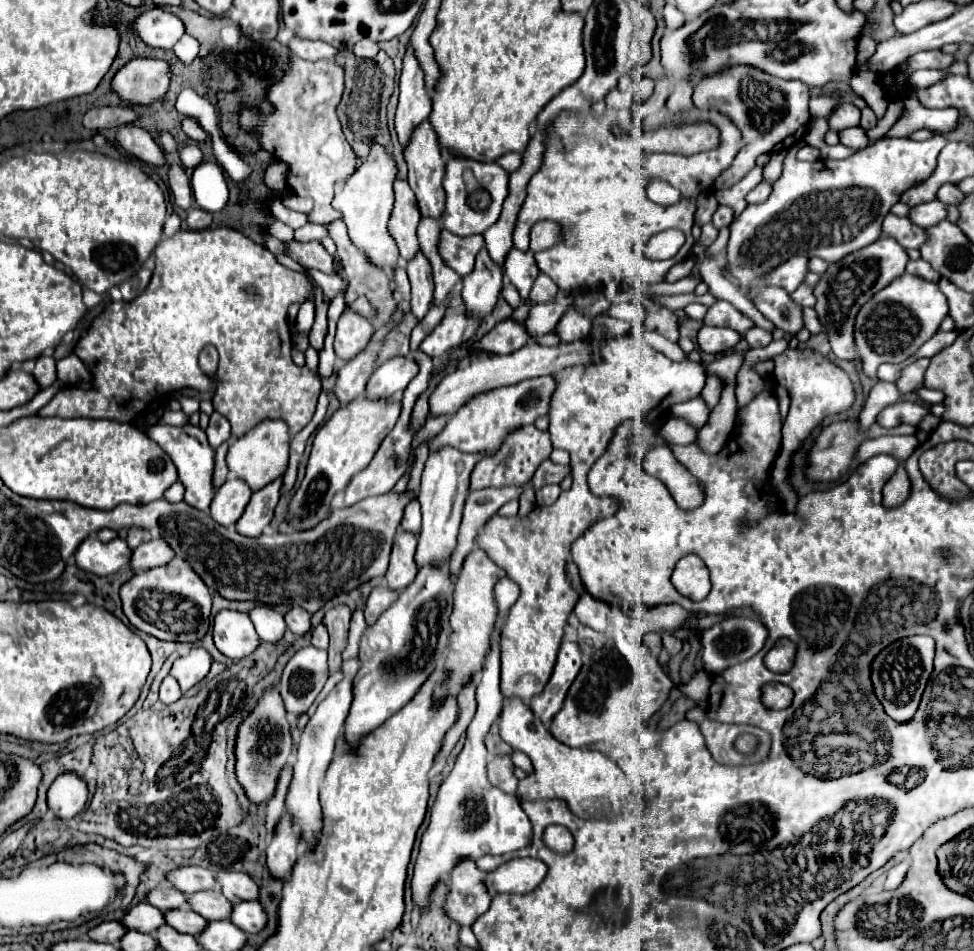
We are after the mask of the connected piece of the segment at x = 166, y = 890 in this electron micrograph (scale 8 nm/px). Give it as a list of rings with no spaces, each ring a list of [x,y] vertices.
[[[160,884],[156,890],[148,892],[146,902],[150,902],[152,906],[160,908],[160,910],[172,910],[172,908],[184,908],[188,906],[188,896],[176,888],[172,888],[170,884]]]

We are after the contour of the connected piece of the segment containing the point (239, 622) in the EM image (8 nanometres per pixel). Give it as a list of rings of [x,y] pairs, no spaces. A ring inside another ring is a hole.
[[[222,610],[214,618],[214,644],[224,656],[240,660],[258,648],[260,638],[248,614]]]

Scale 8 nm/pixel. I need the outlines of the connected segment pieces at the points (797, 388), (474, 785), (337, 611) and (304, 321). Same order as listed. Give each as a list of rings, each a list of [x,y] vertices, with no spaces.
[[[788,348],[774,358],[774,364],[776,364],[774,380],[776,380],[778,386],[784,386],[784,388],[786,388],[786,384],[790,384],[788,392],[790,392],[792,404],[790,404],[788,418],[784,422],[782,450],[780,450],[778,458],[774,460],[770,476],[772,476],[772,484],[778,488],[778,492],[782,496],[786,512],[794,512],[800,496],[790,486],[790,480],[788,480],[790,478],[790,466],[792,466],[792,456],[802,446],[802,442],[812,434],[812,430],[828,414],[844,412],[844,410],[850,408],[850,404],[854,402],[854,388],[852,388],[852,382],[850,382],[848,374],[842,368],[838,368],[828,358],[824,358],[822,354],[812,352],[812,350],[790,350]]]
[[[506,576],[500,578],[494,586],[494,598],[498,604],[498,622],[492,632],[490,650],[484,660],[482,668],[482,680],[476,688],[476,702],[478,710],[474,714],[474,720],[466,728],[466,742],[462,752],[456,758],[454,770],[448,774],[448,778],[442,782],[438,798],[432,806],[430,824],[422,836],[418,860],[414,866],[414,878],[412,878],[412,892],[414,892],[414,904],[418,906],[418,912],[422,912],[428,906],[428,896],[432,892],[432,886],[438,880],[448,880],[448,872],[452,870],[452,864],[462,858],[474,858],[478,860],[484,854],[506,854],[524,848],[532,838],[532,824],[526,816],[526,812],[520,806],[520,800],[516,796],[504,794],[502,790],[494,788],[488,782],[486,776],[486,746],[484,738],[490,730],[490,726],[498,720],[504,696],[500,692],[500,626],[504,618],[508,616],[508,610],[518,600],[520,588],[508,580]]]
[[[336,606],[332,610],[326,612],[324,616],[324,624],[330,632],[330,646],[328,646],[328,666],[330,666],[330,674],[334,674],[340,666],[342,666],[342,650],[346,648],[348,642],[348,628],[350,628],[350,616],[352,612],[348,610],[348,606]]]
[[[312,294],[300,306],[300,312],[298,312],[298,318],[296,318],[296,324],[294,324],[294,332],[296,334],[310,332],[310,328],[314,324],[314,314],[316,314],[316,306],[314,306],[314,294]]]

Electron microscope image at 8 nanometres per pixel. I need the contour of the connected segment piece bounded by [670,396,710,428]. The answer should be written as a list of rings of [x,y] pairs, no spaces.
[[[696,396],[684,404],[674,404],[670,408],[670,414],[672,416],[684,416],[688,420],[692,420],[692,424],[696,424],[696,428],[702,428],[708,420],[708,414],[710,414],[710,408],[706,406],[704,398],[702,396]]]

